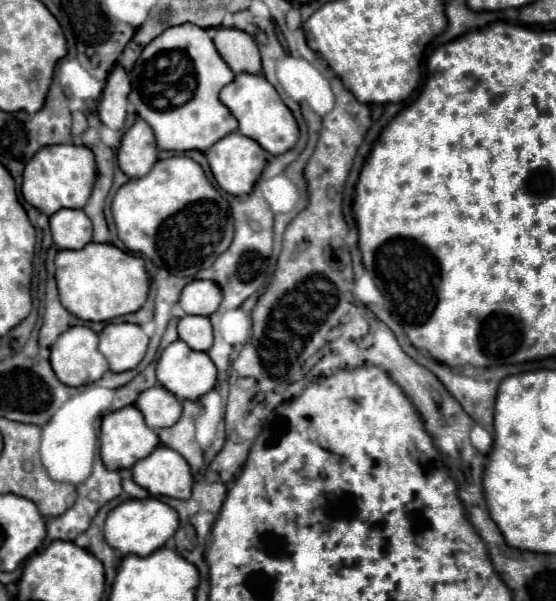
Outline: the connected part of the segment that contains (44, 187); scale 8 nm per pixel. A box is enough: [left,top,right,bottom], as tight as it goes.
[22,145,96,217]

